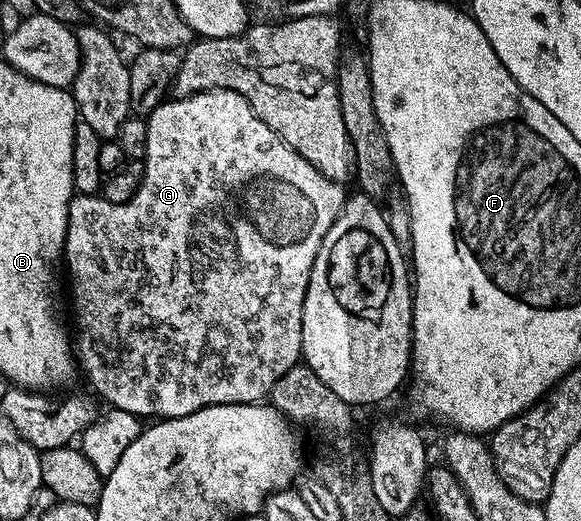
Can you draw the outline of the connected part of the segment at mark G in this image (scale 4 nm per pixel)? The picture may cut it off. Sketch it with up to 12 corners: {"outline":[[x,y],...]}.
{"outline":[[226,87],[74,194],[110,408],[259,403],[347,191]]}

